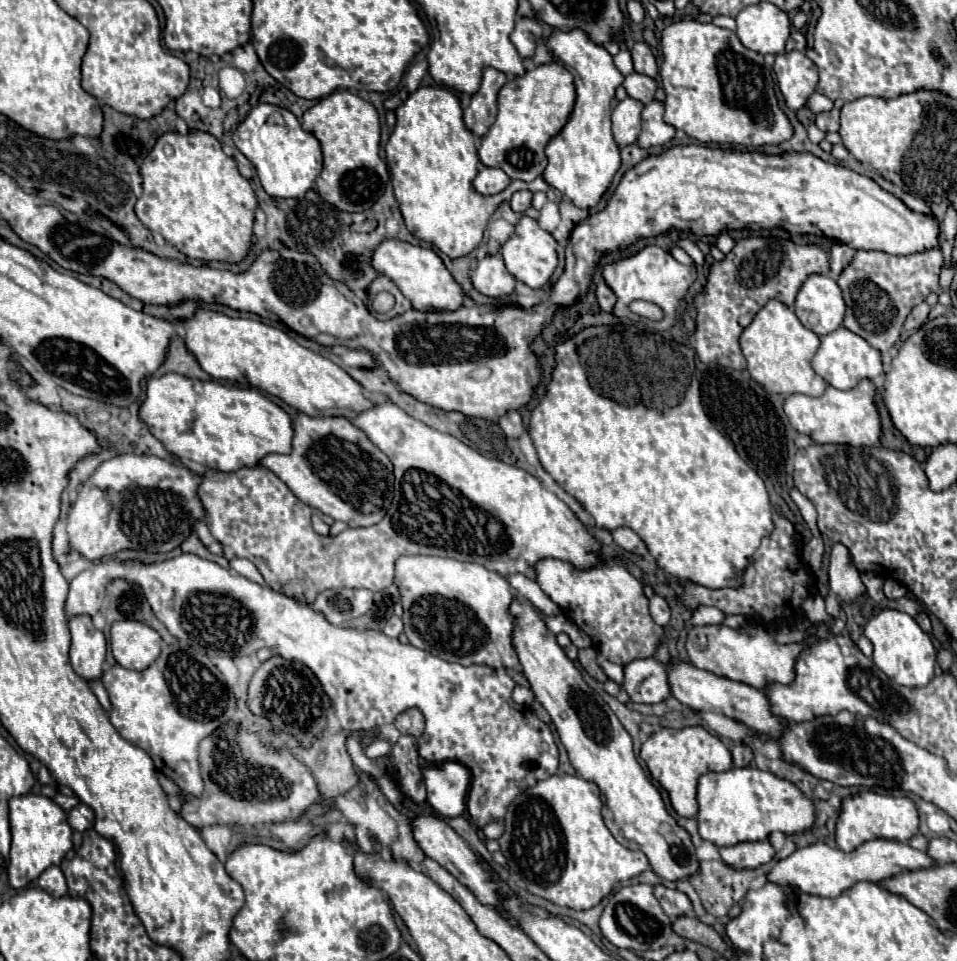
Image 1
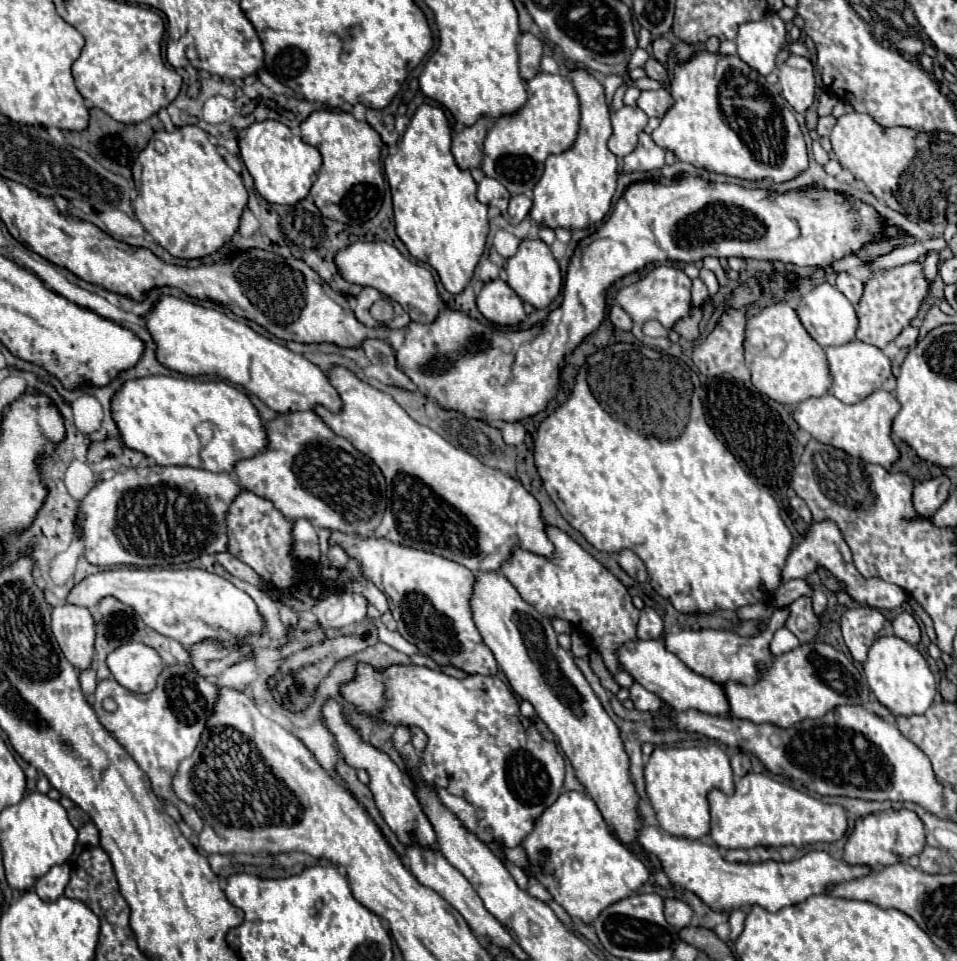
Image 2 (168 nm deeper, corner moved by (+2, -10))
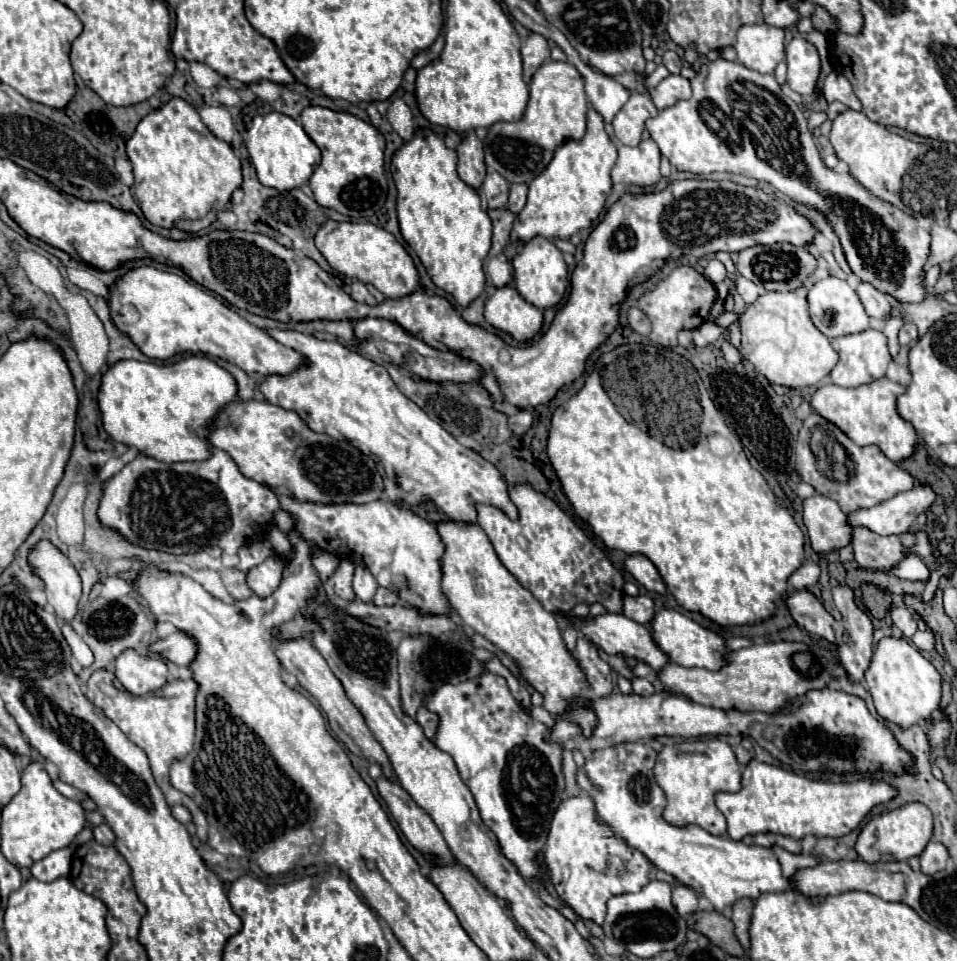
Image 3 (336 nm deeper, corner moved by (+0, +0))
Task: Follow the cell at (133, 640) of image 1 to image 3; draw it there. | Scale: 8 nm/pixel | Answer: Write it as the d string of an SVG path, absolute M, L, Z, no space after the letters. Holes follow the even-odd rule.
M124 649L116 657L114 675L126 691L134 695L144 695L154 689L160 689L168 681L168 667L164 659L156 655L136 649Z

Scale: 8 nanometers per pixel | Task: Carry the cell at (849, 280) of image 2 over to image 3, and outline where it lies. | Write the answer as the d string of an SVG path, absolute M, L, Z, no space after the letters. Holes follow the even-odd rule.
M856 281L856 293L858 293L858 297L860 297L860 301L862 301L862 305L864 305L864 309L866 309L866 313L868 313L870 317L874 317L874 319L884 319L886 315L890 315L890 311L892 311L890 303L888 303L886 297L884 297L878 289L874 289L870 283L866 283L866 281Z

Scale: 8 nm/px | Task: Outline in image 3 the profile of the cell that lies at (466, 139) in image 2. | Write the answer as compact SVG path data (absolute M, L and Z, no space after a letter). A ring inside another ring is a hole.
M468 131L462 137L462 143L456 147L458 153L458 175L470 187L480 187L486 177L486 163L484 163L484 149L482 141L478 139L476 131Z

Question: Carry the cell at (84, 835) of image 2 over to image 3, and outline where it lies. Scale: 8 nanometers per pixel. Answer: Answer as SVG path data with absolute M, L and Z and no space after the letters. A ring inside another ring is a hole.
M106 823L96 825L96 827L92 829L92 833L94 833L94 839L96 839L100 845L114 845L114 833L112 833L112 829L110 829Z

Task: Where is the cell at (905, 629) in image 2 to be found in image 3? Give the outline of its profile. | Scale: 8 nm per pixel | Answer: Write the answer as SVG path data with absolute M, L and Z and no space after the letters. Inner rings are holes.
M894 607L890 611L894 625L904 633L906 639L912 639L912 635L918 631L916 629L916 615L908 607Z

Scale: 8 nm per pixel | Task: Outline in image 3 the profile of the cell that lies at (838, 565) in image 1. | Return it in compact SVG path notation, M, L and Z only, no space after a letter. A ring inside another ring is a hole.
M814 495L804 499L804 525L812 549L820 555L850 545L852 529L848 517L840 511L838 503L828 497Z

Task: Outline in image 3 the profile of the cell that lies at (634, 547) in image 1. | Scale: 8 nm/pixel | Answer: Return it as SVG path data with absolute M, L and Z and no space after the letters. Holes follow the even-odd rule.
M628 555L624 565L634 575L634 579L640 585L644 585L648 591L656 591L656 593L666 591L666 585L662 581L660 573L656 571L656 567L650 563L648 557L644 557L644 555Z

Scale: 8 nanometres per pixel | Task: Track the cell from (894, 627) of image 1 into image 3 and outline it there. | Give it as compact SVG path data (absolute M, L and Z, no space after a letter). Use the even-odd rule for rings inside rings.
M884 637L878 641L864 681L878 715L898 723L900 727L910 727L922 719L928 719L940 705L940 673L928 659L922 657L918 647L910 645L904 637Z

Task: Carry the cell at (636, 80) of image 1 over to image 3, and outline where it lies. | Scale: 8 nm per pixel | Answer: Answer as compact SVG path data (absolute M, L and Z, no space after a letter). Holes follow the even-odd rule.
M668 75L650 91L650 99L656 109L666 109L686 97L690 97L690 81L680 75Z

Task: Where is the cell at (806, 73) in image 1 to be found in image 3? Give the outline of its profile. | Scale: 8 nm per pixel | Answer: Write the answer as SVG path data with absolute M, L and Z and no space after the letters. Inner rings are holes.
M794 37L786 45L786 63L788 63L788 85L800 95L812 95L820 75L820 59L814 45L804 37Z

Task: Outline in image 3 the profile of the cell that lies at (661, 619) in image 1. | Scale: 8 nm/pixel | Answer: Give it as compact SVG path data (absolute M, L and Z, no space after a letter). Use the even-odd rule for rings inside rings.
M638 595L638 597L624 597L624 615L636 623L650 625L654 619L654 601L648 595Z

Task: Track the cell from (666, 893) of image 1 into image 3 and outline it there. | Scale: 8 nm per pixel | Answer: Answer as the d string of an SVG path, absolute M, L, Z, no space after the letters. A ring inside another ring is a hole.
M676 885L672 891L672 903L682 917L690 917L696 911L696 893L686 885Z

